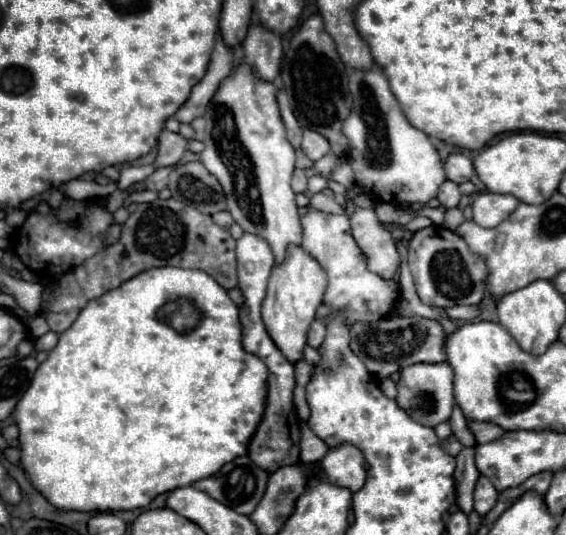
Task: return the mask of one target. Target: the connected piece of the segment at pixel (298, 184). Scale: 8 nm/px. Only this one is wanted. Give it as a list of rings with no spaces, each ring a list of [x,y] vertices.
[[[295,169],[291,187],[293,187],[295,193],[307,193],[307,175],[305,175],[303,169]]]

